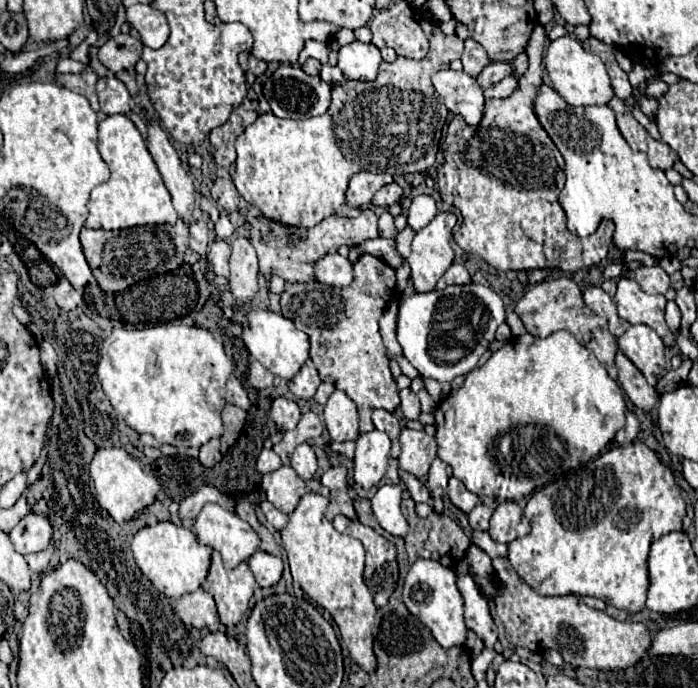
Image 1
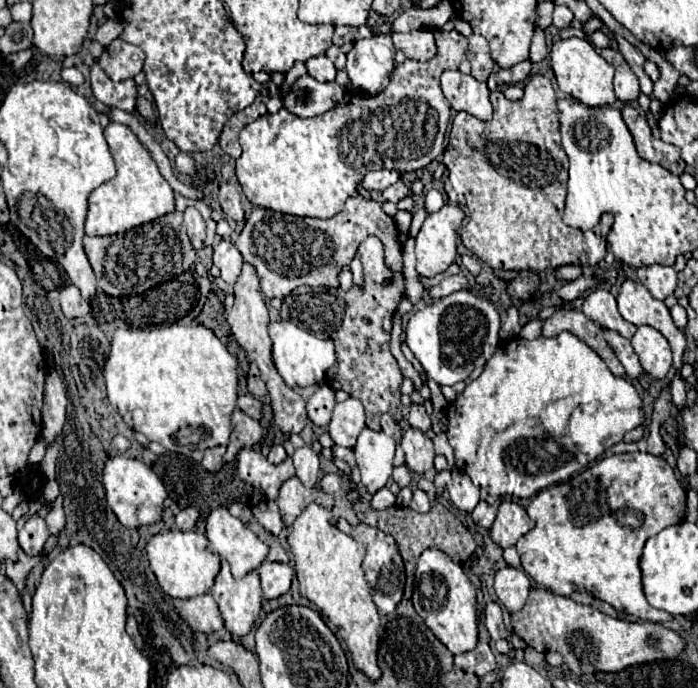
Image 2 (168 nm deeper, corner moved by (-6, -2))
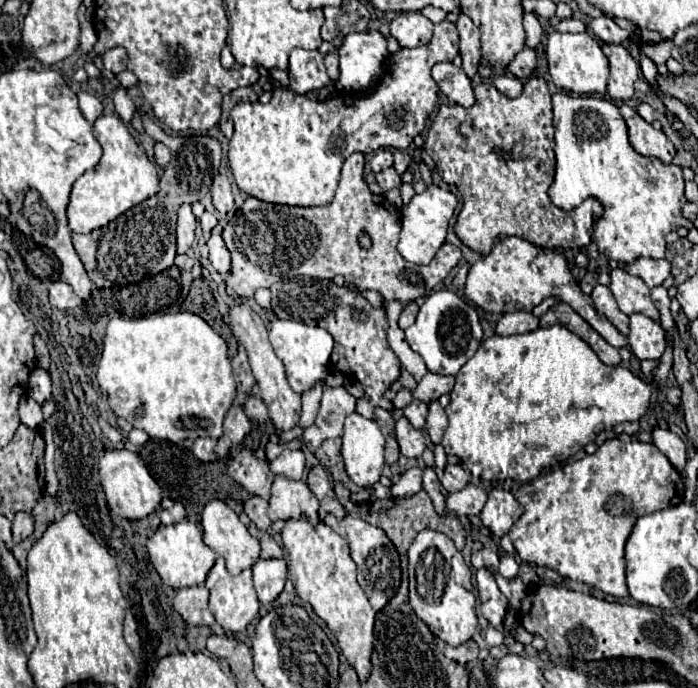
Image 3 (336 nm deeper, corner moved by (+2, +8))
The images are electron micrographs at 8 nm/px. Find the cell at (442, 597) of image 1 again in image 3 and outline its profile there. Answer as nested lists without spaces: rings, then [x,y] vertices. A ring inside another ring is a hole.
[[[424,529],[416,535],[408,549],[410,565],[410,605],[414,613],[428,625],[428,629],[452,647],[468,641],[478,625],[476,619],[476,597],[472,587],[472,573],[464,563],[462,555],[456,551],[454,543],[438,531]]]

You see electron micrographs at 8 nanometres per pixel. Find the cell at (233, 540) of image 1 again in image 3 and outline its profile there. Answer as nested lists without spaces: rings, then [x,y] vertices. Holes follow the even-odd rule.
[[[210,501],[202,511],[200,523],[202,523],[202,529],[204,529],[204,543],[226,559],[226,569],[232,575],[238,575],[240,571],[252,567],[254,561],[260,559],[258,539],[248,533],[246,525],[238,519],[238,515],[224,501]]]

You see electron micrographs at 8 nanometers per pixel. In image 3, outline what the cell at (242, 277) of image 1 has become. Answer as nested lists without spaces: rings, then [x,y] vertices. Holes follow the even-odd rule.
[[[234,303],[230,307],[230,313],[228,313],[228,325],[230,325],[234,337],[238,339],[238,343],[242,343],[246,353],[248,353],[250,367],[252,367],[252,373],[254,373],[254,377],[258,381],[260,395],[262,395],[262,399],[264,399],[264,403],[268,407],[270,421],[280,431],[292,429],[294,425],[298,425],[298,419],[300,419],[300,395],[286,381],[282,361],[276,357],[276,353],[274,353],[274,349],[272,349],[272,345],[268,341],[268,331],[266,331],[266,325],[264,325],[262,317],[250,305]]]

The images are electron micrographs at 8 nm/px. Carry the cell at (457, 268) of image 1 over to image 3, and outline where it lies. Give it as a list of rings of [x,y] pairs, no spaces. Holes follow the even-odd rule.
[[[362,153],[350,155],[342,167],[342,177],[334,201],[326,207],[288,207],[248,197],[222,231],[224,243],[232,255],[232,269],[226,281],[228,295],[236,299],[250,299],[254,297],[256,289],[270,287],[280,279],[294,279],[296,275],[310,275],[316,279],[334,279],[336,275],[342,275],[346,279],[346,285],[354,285],[360,291],[374,289],[386,301],[398,299],[406,305],[412,299],[426,297],[436,285],[440,285],[460,261],[460,249],[452,243],[444,243],[436,253],[436,257],[430,261],[430,265],[414,265],[406,261],[396,249],[400,211],[394,205],[390,205],[384,195],[374,195],[368,189],[362,171],[364,171],[364,155]],[[362,229],[366,229],[366,233],[370,233],[372,237],[372,247],[368,251],[360,249],[358,245],[358,233]]]

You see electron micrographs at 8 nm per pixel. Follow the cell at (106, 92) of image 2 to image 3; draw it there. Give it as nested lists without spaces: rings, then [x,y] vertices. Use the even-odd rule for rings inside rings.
[[[118,85],[118,87],[112,89],[112,99],[114,99],[116,113],[118,113],[124,121],[130,121],[132,115],[134,115],[134,111],[136,111],[136,107],[134,107],[128,91],[126,91],[122,85]]]

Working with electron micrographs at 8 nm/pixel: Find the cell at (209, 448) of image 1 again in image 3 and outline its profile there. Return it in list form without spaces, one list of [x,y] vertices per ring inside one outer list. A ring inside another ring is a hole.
[[[196,439],[194,447],[192,447],[192,453],[194,453],[200,461],[216,461],[214,445],[216,445],[216,439]]]

